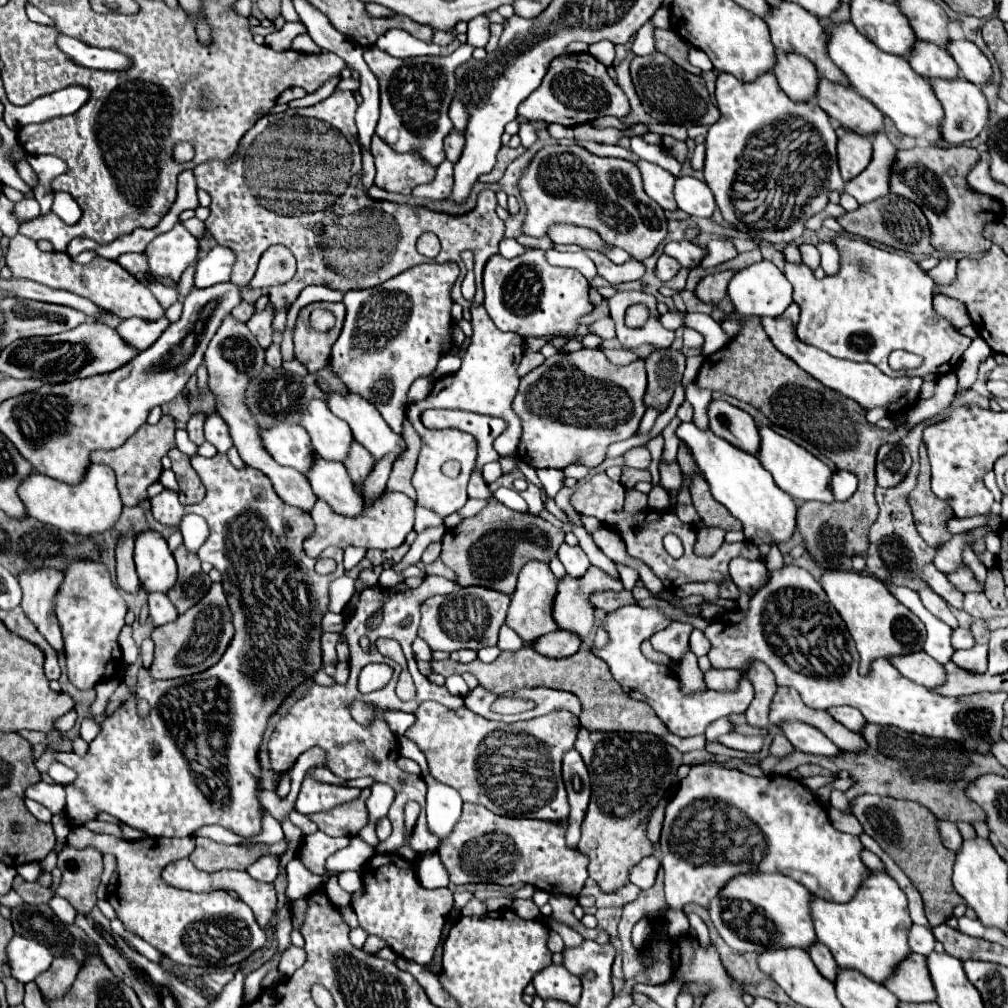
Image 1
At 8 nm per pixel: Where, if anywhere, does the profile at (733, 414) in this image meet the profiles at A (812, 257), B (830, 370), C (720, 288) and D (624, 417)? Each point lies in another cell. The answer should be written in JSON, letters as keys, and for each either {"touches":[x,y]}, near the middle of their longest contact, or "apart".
{"A":"apart","B":"apart","C":"apart","D":"apart"}

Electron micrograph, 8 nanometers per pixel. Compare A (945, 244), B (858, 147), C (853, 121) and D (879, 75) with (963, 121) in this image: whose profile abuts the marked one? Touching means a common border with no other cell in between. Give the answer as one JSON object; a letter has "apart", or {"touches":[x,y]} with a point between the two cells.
{"A":{"touches":[956,145]},"B":"apart","C":"apart","D":{"touches":[942,111]}}

